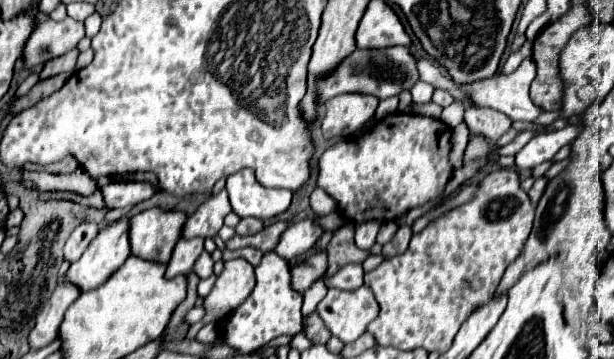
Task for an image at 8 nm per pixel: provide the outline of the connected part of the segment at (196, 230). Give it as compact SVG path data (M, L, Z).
M220 190L218 194L210 194L200 208L188 218L182 236L184 238L212 238L220 232L220 228L224 226L224 218L232 212L230 202L228 202L228 194L226 190Z

